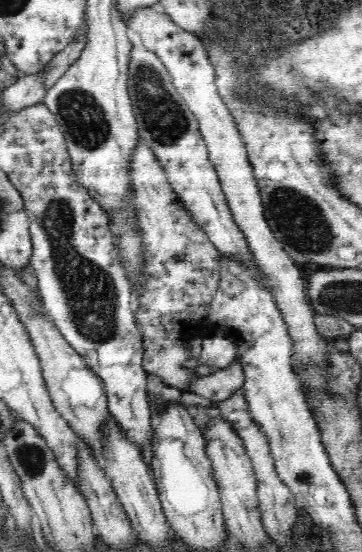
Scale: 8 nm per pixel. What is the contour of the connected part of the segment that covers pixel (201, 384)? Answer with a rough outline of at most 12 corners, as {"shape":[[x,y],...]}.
{"shape":[[240,354],[186,391],[218,402],[245,385]]}

